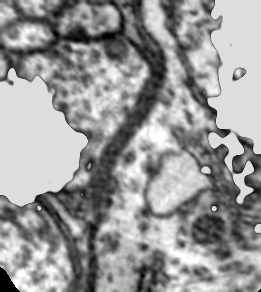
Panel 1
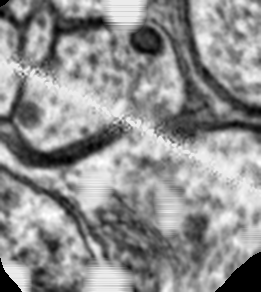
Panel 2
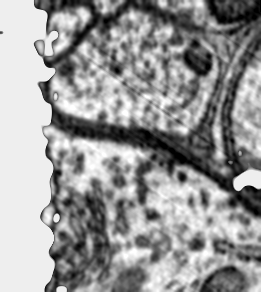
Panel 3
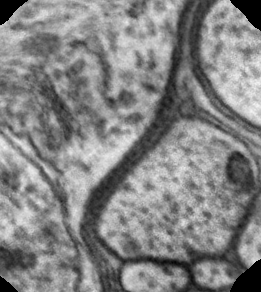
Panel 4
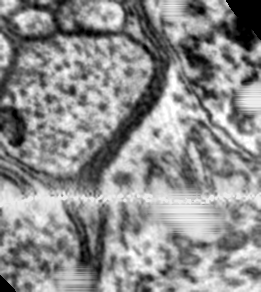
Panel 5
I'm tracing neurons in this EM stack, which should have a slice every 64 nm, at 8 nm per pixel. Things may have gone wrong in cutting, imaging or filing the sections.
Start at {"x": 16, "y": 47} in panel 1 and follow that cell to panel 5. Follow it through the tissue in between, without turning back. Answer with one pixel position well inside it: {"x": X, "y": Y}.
{"x": 32, "y": 21}

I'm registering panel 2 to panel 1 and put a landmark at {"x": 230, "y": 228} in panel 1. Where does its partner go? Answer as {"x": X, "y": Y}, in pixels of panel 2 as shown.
{"x": 190, "y": 251}

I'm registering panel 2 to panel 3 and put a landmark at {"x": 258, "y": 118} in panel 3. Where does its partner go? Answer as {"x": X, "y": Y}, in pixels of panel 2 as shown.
{"x": 227, "y": 54}

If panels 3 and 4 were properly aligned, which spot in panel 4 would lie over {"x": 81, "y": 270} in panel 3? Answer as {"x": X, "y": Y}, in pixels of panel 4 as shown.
{"x": 13, "y": 84}

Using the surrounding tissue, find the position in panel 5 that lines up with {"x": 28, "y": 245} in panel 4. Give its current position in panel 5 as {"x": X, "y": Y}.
{"x": 219, "y": 43}

